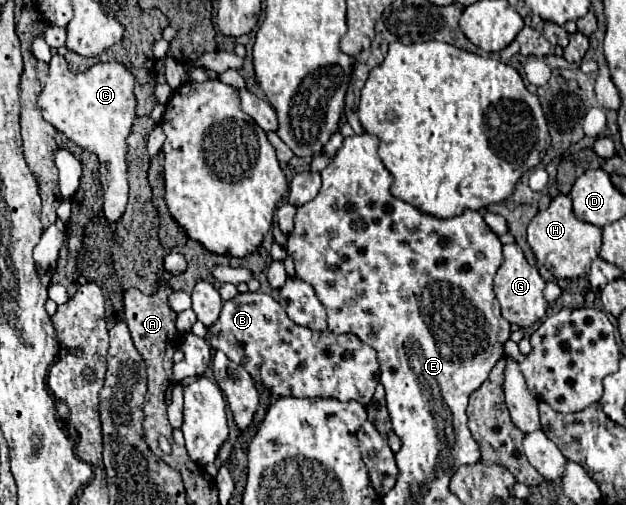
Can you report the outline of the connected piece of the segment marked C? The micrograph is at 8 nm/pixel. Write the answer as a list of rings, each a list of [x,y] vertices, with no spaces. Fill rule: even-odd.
[[[54,54],[46,86],[38,96],[38,106],[48,124],[70,138],[80,148],[96,154],[100,160],[100,186],[104,194],[104,216],[118,222],[128,202],[128,166],[126,166],[126,138],[136,120],[134,76],[120,62],[98,62],[86,72],[74,74],[64,56]]]

